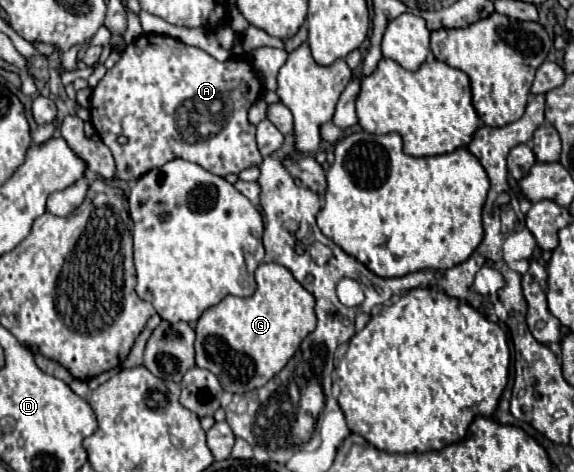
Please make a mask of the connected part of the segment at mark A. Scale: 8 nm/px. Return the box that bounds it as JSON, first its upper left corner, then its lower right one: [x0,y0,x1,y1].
[89,34,261,180]

